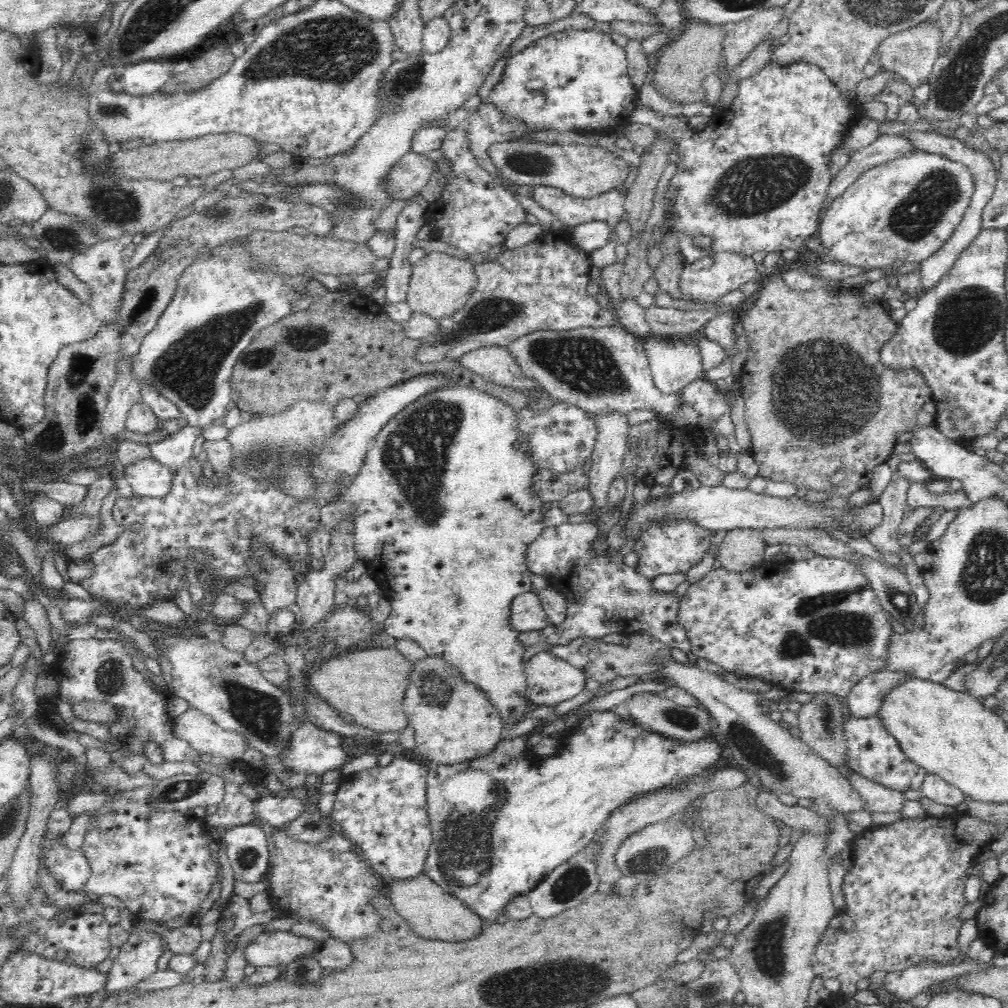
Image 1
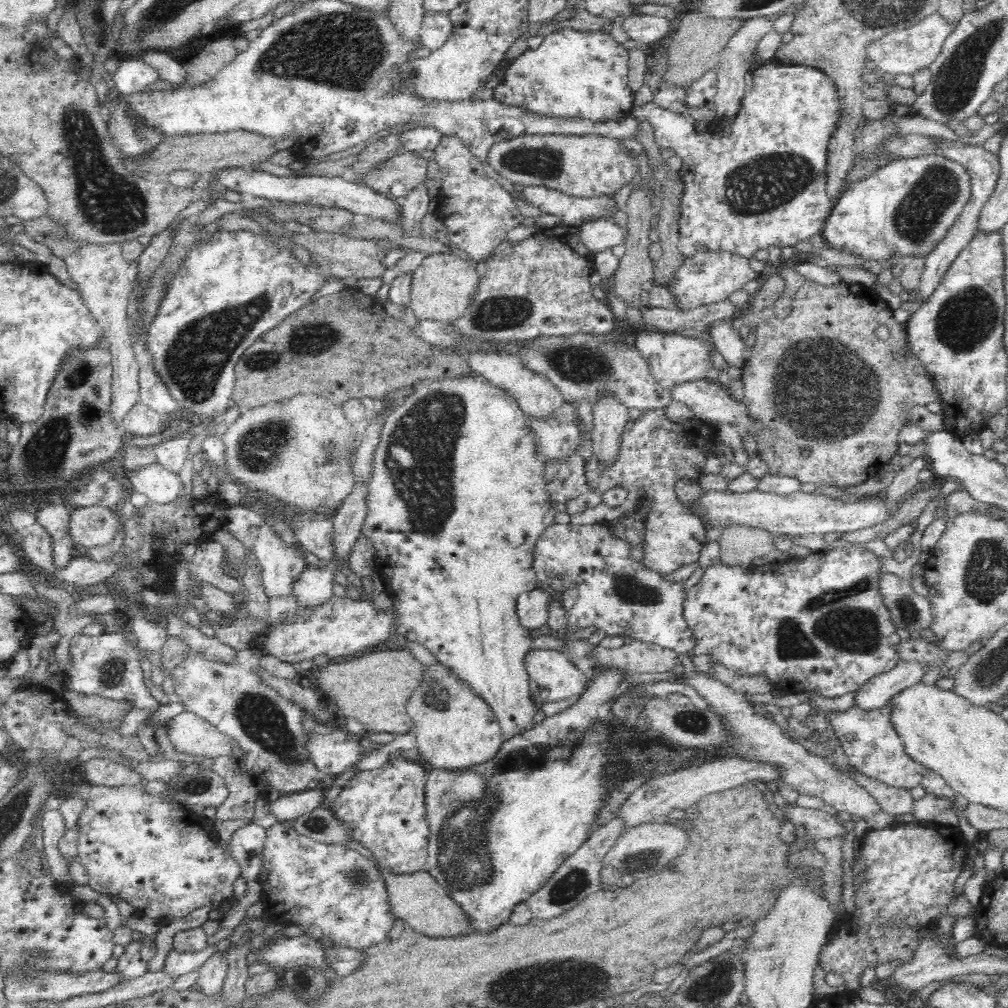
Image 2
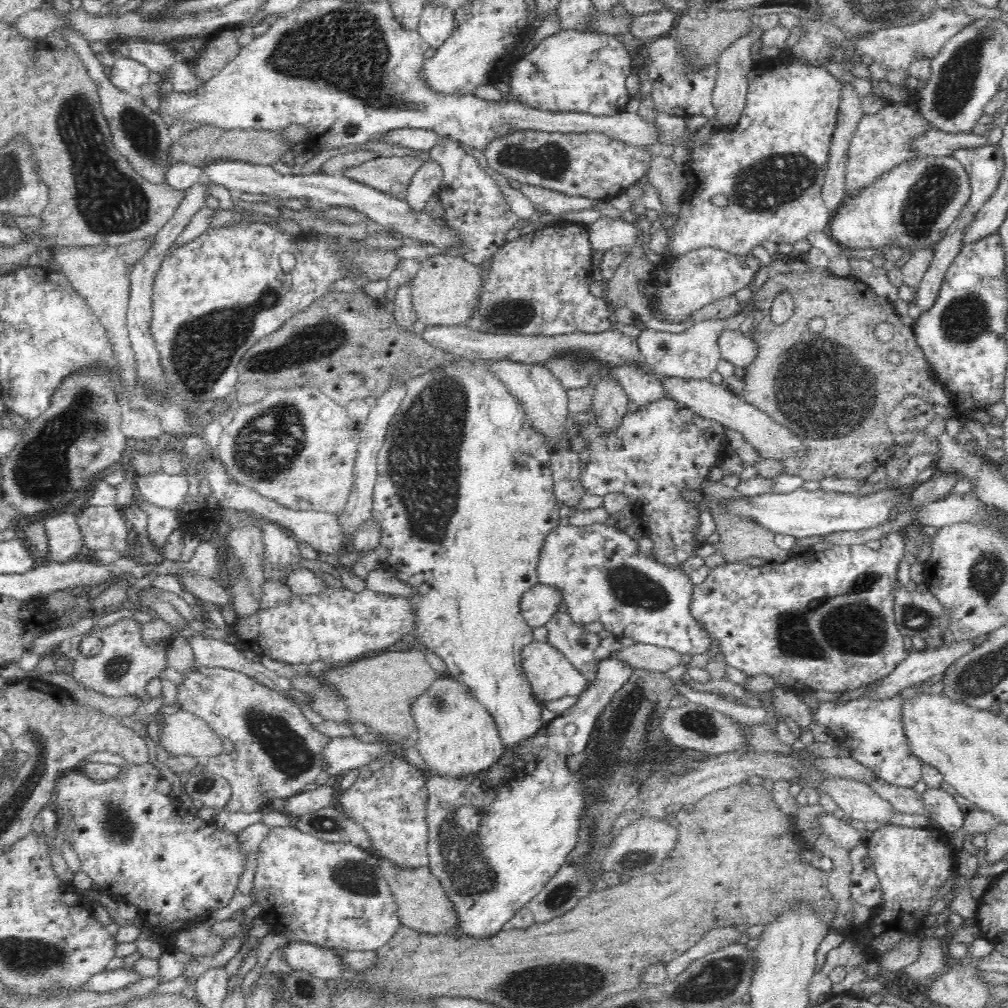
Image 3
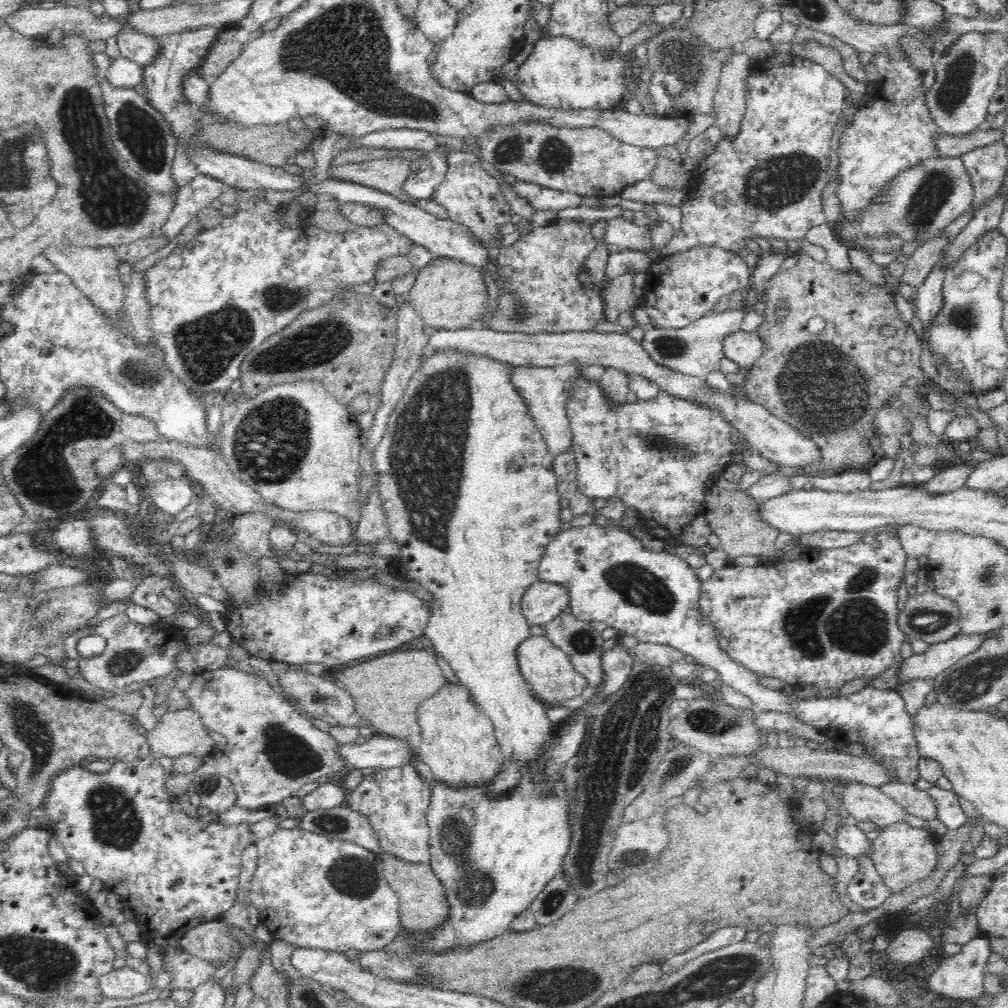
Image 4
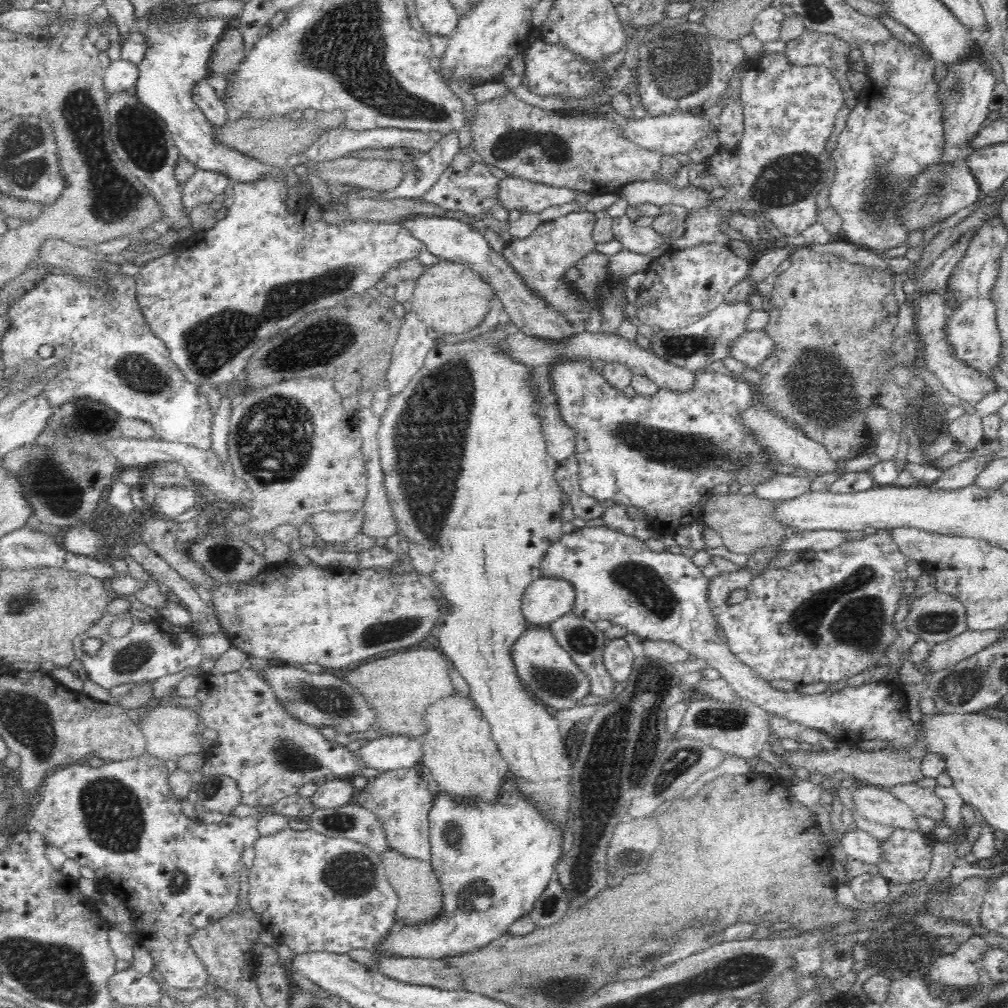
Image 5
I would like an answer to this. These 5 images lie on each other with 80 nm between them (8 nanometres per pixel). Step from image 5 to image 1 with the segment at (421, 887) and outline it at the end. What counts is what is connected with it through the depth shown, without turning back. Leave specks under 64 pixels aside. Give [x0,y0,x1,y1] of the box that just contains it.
[387,872,483,942]

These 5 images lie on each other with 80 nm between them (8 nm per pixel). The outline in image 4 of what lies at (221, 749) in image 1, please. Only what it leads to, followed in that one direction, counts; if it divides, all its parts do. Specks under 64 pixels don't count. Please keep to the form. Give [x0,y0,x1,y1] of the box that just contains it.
[146,707,216,758]

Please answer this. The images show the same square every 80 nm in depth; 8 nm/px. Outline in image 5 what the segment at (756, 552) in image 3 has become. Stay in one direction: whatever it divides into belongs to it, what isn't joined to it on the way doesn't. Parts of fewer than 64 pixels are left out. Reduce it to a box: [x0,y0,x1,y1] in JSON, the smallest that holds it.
[702,492,793,555]

